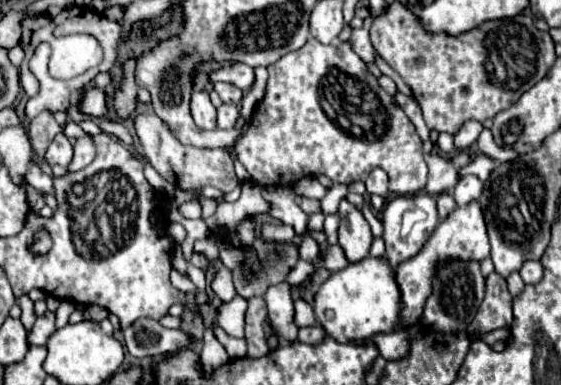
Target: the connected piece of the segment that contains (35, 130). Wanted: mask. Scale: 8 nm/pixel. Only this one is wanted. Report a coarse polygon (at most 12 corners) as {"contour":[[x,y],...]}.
{"contour":[[41,113],[29,121],[33,161],[51,175],[43,153],[61,131],[53,115]]}

